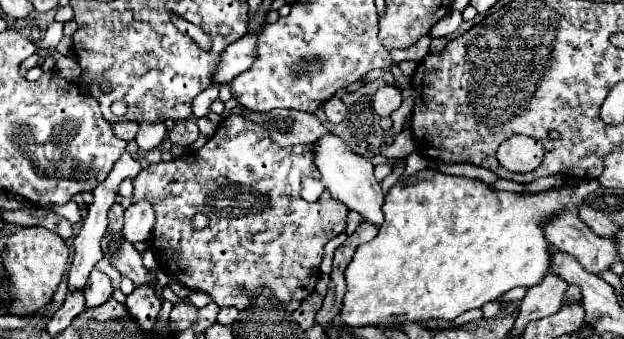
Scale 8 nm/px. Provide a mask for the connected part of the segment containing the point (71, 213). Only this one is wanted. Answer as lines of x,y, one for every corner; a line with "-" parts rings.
70,201
65,205
53,205
48,208
50,212
54,212
64,218
68,219
72,224
82,223
83,219
79,212
79,207
76,202

